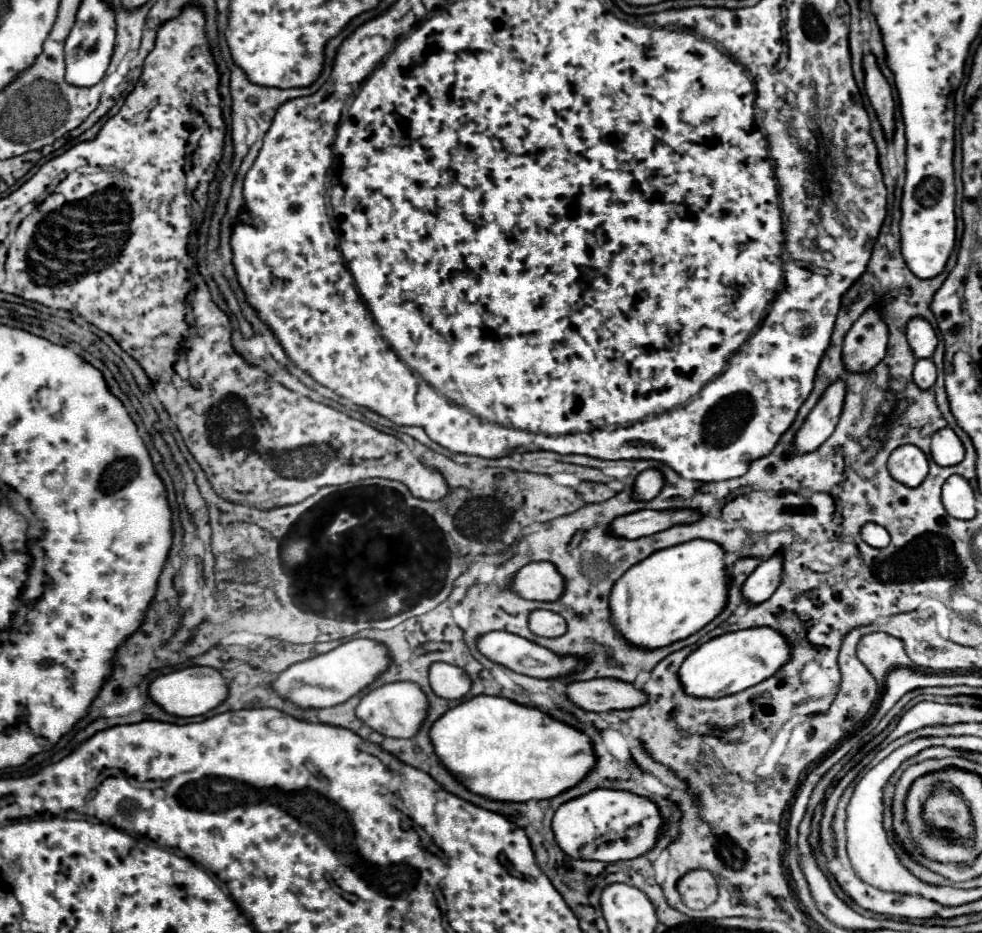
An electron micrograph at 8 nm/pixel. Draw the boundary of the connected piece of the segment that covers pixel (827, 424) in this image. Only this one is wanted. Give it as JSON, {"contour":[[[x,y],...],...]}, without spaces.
{"contour":[[[835,381],[829,385],[825,395],[819,399],[819,403],[813,407],[813,411],[807,415],[805,423],[793,437],[793,451],[795,453],[811,453],[823,445],[835,431],[835,425],[839,423],[841,409],[845,399],[845,383]]]}

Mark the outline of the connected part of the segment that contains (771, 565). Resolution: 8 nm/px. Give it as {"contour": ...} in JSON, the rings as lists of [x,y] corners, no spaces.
{"contour":[[[773,555],[767,561],[759,563],[759,567],[745,579],[741,587],[747,605],[753,607],[767,601],[781,583],[781,571],[781,555]]]}

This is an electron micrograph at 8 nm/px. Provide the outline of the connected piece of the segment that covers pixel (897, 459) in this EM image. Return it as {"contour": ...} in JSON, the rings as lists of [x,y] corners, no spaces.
{"contour":[[[901,445],[889,455],[887,471],[895,481],[917,487],[927,477],[927,457],[915,445]]]}

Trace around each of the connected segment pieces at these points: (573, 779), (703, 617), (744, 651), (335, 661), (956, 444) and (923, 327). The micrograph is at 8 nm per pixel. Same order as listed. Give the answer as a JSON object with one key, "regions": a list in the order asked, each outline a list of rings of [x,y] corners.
{"regions":[[[[477,695],[447,709],[429,729],[435,755],[455,779],[493,801],[541,801],[575,787],[593,767],[595,755],[585,733],[503,697]]],[[[703,539],[655,551],[615,581],[609,595],[613,627],[629,645],[639,649],[659,649],[697,633],[727,605],[723,559],[723,549]]],[[[769,627],[743,629],[743,631],[725,633],[697,647],[681,663],[677,677],[685,695],[699,697],[699,699],[717,699],[717,697],[739,693],[771,677],[781,665],[789,661],[789,655],[791,655],[791,647],[787,645],[781,633]]],[[[353,639],[349,643],[339,645],[337,649],[317,655],[313,659],[295,663],[287,667],[283,673],[279,673],[273,681],[271,687],[279,697],[285,701],[291,701],[299,709],[323,709],[323,707],[333,707],[339,705],[353,695],[357,695],[363,687],[367,687],[381,671],[385,671],[391,663],[391,657],[387,649],[381,643],[369,641],[369,639]]],[[[945,427],[945,429],[939,429],[933,435],[933,441],[931,441],[931,457],[933,457],[933,461],[937,465],[941,465],[941,467],[957,465],[957,463],[963,461],[963,455],[965,455],[963,443],[953,433],[953,429]]],[[[915,317],[909,321],[907,341],[917,359],[929,359],[937,347],[937,335],[933,327],[921,317]]]]}

